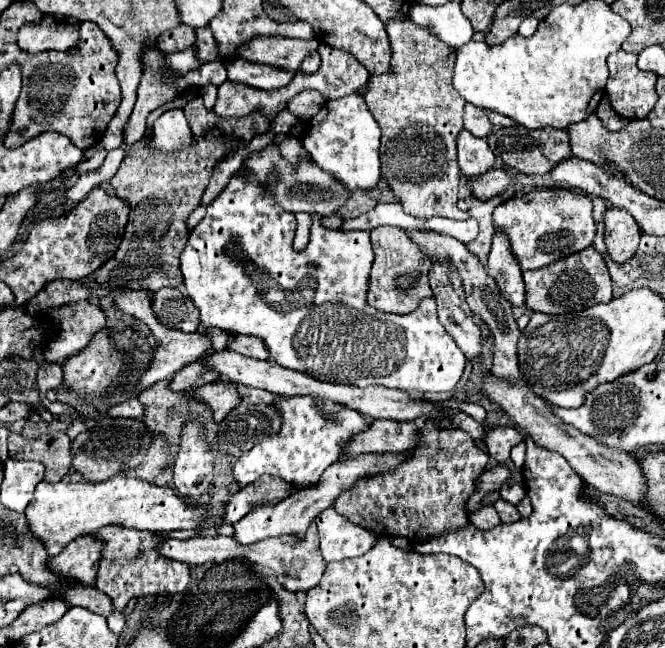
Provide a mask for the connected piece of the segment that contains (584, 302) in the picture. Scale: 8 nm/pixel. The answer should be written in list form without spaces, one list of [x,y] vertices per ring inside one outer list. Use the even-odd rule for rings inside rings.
[[[585,248],[583,252],[575,252],[575,256],[567,256],[547,268],[523,272],[525,280],[525,306],[533,312],[543,314],[567,314],[567,312],[583,312],[599,302],[609,302],[613,298],[613,282],[609,270],[605,266],[603,256],[595,248]]]

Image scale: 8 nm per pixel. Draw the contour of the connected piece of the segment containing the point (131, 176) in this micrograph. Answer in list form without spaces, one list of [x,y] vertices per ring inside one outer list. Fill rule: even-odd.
[[[201,98],[191,100],[185,108],[185,116],[193,134],[193,144],[177,152],[151,152],[137,150],[127,154],[119,172],[111,178],[115,194],[129,204],[129,220],[121,246],[99,270],[83,280],[57,278],[45,284],[27,304],[27,312],[47,312],[49,308],[93,300],[105,294],[117,294],[127,288],[147,288],[157,292],[165,286],[177,288],[183,282],[179,270],[179,254],[183,252],[189,232],[185,228],[187,216],[199,206],[199,200],[209,184],[211,172],[229,152],[245,148],[255,136],[271,132],[271,124],[265,116],[251,114],[245,118],[221,118],[213,110],[207,110]],[[229,140],[239,140],[241,146],[225,146]]]

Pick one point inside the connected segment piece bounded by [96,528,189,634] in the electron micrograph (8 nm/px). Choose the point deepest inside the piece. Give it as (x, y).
(129, 567)

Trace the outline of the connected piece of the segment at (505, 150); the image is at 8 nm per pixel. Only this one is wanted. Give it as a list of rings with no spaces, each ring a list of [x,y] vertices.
[[[511,126],[511,128],[497,128],[487,138],[491,150],[503,164],[523,172],[523,174],[549,174],[559,162],[569,160],[571,144],[569,144],[569,132],[559,128],[543,128],[543,130],[527,130],[523,126]]]

